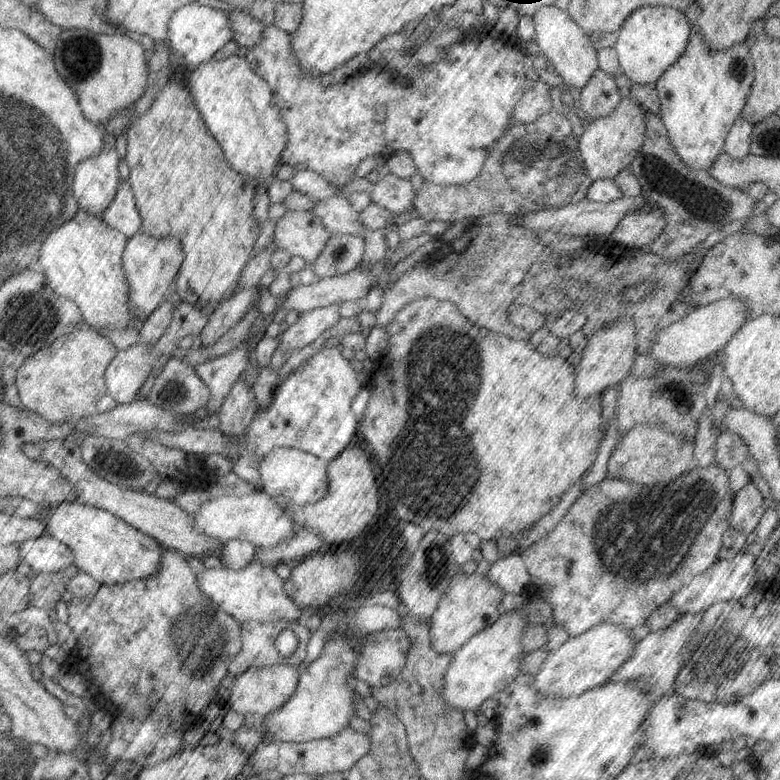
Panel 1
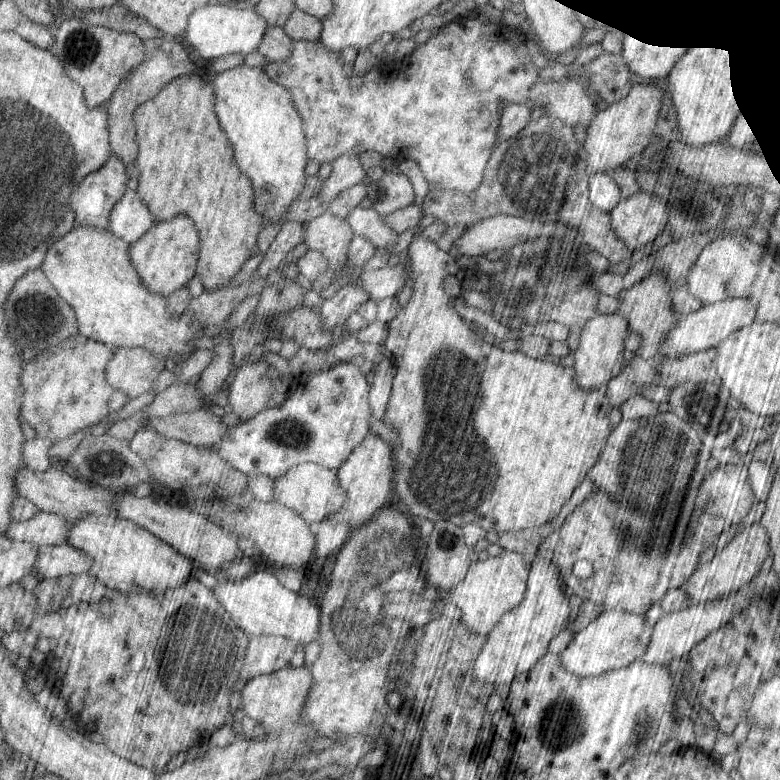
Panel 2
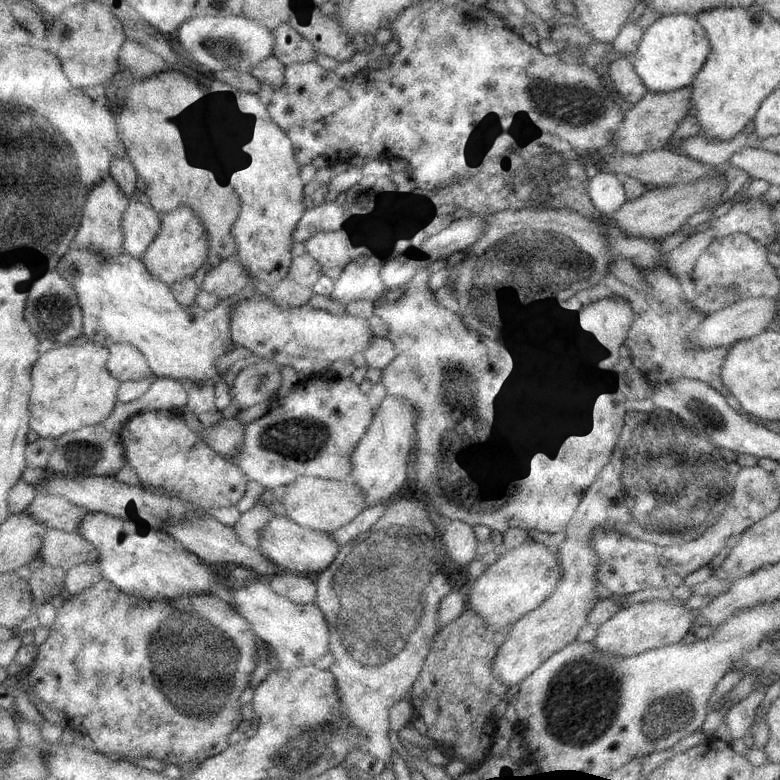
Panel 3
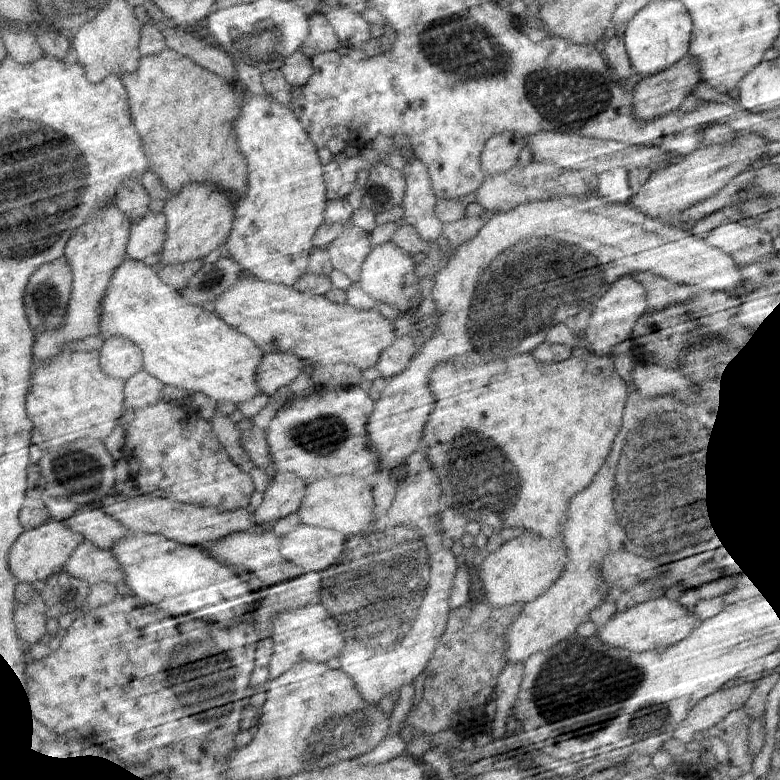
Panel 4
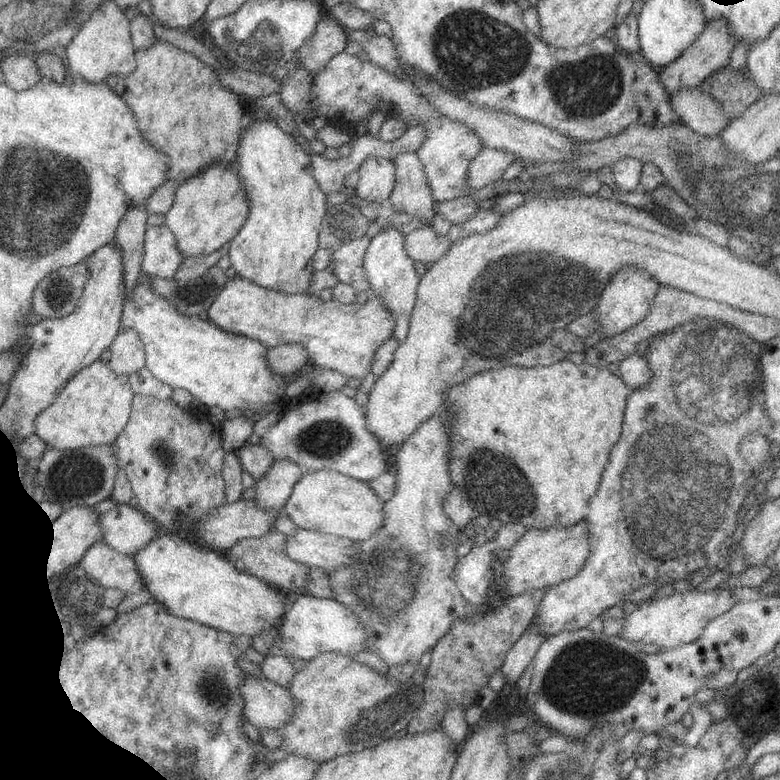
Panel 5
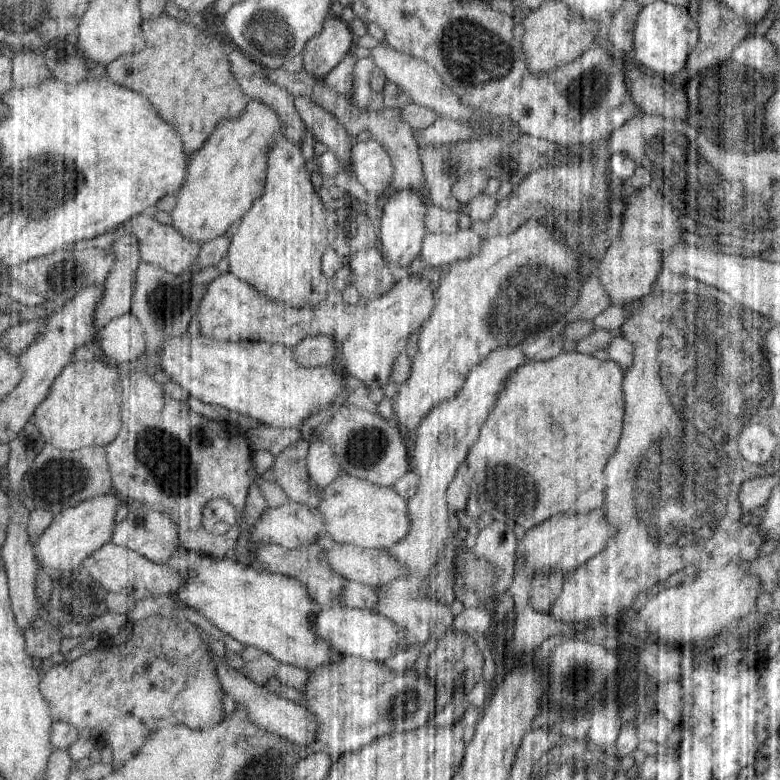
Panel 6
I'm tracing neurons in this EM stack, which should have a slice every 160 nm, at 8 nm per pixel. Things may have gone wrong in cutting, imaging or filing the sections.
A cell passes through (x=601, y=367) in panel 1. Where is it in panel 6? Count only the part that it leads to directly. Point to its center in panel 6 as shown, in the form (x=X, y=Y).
(x=651, y=226)

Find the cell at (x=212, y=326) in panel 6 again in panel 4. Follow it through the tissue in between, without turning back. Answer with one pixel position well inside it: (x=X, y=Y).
(x=280, y=319)

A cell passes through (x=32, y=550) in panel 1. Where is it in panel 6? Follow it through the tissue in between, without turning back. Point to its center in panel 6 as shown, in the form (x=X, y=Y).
(x=120, y=570)

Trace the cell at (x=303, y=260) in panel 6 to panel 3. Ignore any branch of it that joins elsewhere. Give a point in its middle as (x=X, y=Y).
(x=258, y=158)

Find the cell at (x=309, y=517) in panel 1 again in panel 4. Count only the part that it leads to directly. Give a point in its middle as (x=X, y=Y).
(x=529, y=269)

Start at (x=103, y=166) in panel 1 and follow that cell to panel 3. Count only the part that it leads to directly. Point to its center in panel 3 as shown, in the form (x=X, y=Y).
(x=103, y=226)

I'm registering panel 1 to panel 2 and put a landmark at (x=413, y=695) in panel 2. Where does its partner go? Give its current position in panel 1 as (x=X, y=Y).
(x=399, y=702)

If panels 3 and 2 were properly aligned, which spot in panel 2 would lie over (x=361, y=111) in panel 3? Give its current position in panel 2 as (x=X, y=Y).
(x=375, y=100)

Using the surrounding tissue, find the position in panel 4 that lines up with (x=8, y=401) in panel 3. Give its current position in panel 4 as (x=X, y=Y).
(x=7, y=408)

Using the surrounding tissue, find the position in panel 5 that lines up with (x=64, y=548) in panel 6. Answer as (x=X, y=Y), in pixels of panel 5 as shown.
(x=69, y=546)

